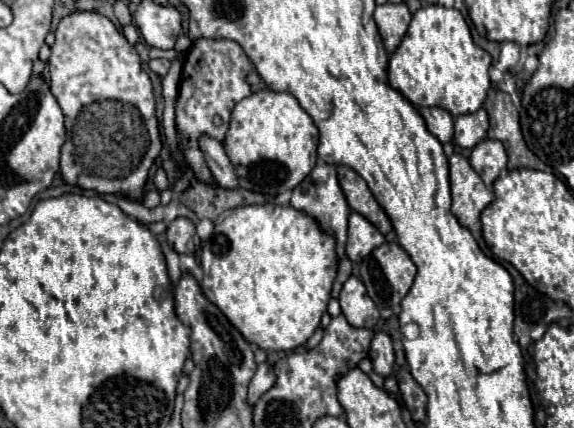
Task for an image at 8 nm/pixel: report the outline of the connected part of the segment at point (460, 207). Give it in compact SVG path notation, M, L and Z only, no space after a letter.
M454 153L450 157L450 189L452 189L452 213L460 225L472 233L480 231L480 213L494 199L494 193L486 189L470 161Z

